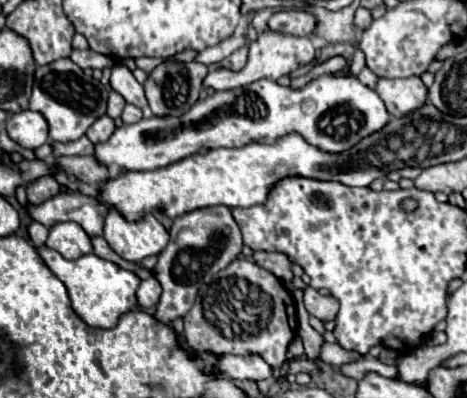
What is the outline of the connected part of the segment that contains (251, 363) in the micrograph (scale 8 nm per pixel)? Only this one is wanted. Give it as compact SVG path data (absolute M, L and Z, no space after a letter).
M220 355L220 365L218 369L230 377L230 379L252 379L252 381L262 381L272 377L274 369L260 359L260 355Z

